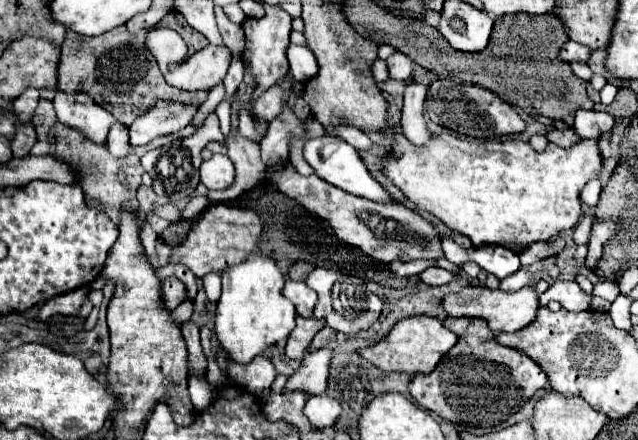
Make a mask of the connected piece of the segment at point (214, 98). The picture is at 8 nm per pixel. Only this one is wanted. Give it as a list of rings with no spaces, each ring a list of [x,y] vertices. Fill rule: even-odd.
[[[220,82],[218,86],[214,86],[212,90],[210,90],[210,94],[208,94],[208,98],[206,98],[206,102],[200,106],[200,112],[196,114],[196,118],[194,118],[194,124],[200,124],[200,122],[204,122],[204,118],[210,114],[210,112],[214,112],[214,108],[224,100],[224,96],[226,96],[226,90],[224,90],[224,84]]]

